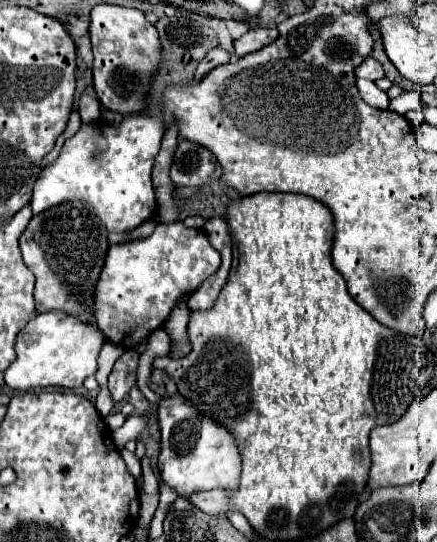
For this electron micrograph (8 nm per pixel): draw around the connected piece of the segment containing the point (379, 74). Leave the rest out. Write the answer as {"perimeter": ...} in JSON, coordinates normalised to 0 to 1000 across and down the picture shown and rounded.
{"perimeter":[[[840,103],[817,125],[812,125],[812,140],[817,144],[840,144],[840,148],[867,148],[876,144],[876,122],[854,107],[854,103]]]}

